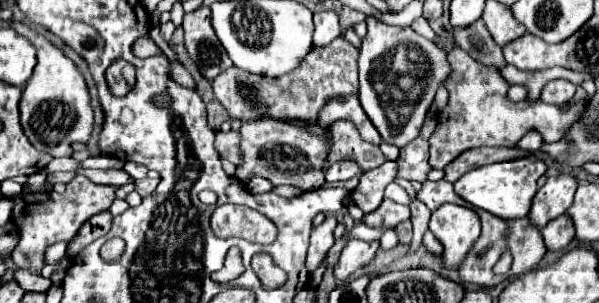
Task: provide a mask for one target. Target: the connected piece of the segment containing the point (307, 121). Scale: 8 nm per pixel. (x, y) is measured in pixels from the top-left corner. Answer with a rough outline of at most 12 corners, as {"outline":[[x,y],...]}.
{"outline":[[340,35],[278,79],[230,67],[212,81],[230,119],[298,121],[358,93],[358,49]]}

